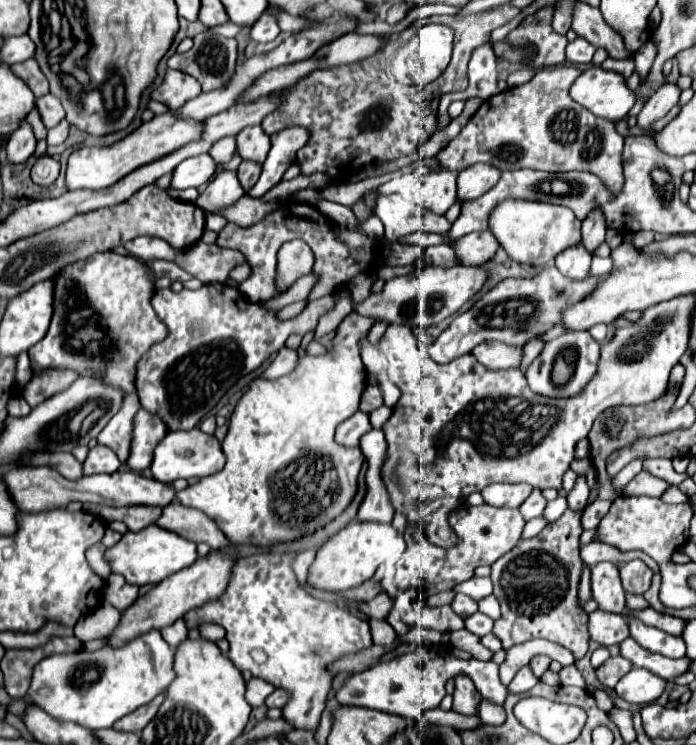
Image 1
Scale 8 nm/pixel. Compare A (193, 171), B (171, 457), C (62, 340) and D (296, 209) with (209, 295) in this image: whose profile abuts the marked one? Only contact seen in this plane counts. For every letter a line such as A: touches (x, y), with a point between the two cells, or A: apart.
A: apart
B: touches (183, 430)
C: touches (154, 342)
D: touches (247, 297)

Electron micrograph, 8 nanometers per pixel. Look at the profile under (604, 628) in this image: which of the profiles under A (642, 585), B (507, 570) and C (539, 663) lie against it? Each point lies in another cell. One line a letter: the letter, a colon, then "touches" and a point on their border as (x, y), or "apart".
A: apart
B: touches (587, 628)
C: apart

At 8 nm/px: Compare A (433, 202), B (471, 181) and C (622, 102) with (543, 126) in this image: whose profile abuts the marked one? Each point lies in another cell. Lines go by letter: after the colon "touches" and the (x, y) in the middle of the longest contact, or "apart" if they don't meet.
A: touches (448, 170)
B: touches (481, 162)
C: touches (584, 106)

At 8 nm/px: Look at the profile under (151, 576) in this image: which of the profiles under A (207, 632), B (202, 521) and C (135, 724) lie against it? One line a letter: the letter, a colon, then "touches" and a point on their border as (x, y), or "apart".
A: apart
B: touches (176, 533)
C: apart

